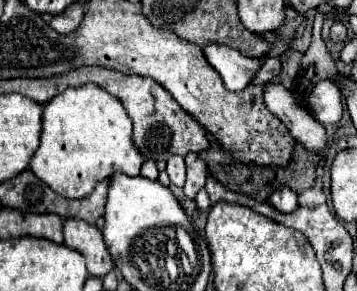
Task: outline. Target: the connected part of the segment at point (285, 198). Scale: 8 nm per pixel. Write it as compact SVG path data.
M278 188L270 198L268 202L278 210L278 212L284 212L284 214L290 214L298 208L298 196L290 190L290 188Z

